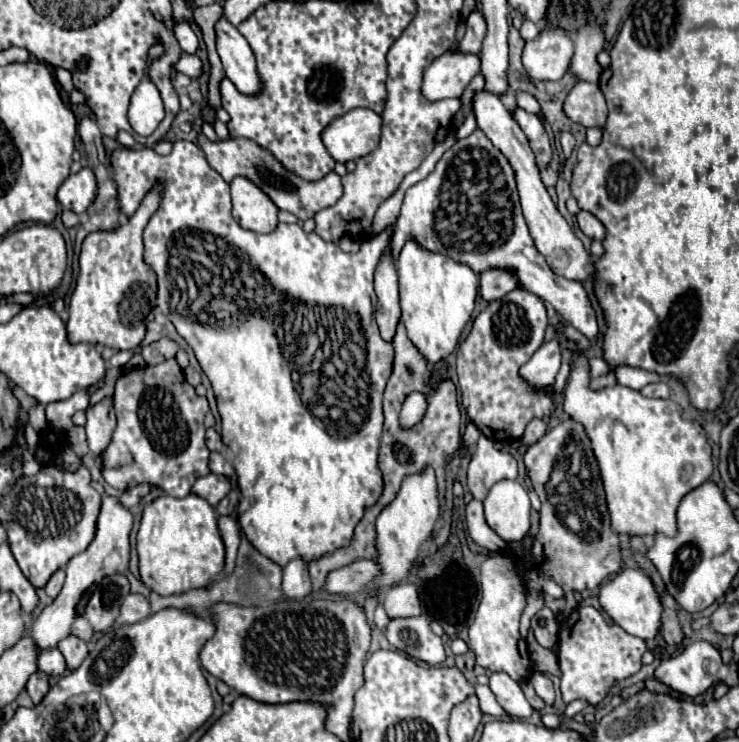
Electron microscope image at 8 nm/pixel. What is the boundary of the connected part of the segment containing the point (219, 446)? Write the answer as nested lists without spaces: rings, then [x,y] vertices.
[[[208,429],[208,431],[206,431],[206,447],[208,447],[210,451],[220,451],[220,453],[226,453],[224,443],[222,443],[220,435],[218,435],[214,429]]]

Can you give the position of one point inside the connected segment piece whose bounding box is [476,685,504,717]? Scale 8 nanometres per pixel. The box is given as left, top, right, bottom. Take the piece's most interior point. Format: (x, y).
(488, 704)

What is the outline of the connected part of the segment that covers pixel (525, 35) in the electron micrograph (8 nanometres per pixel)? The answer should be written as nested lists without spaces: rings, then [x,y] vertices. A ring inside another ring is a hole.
[[[524,21],[522,23],[522,29],[520,29],[520,37],[524,39],[524,41],[530,41],[530,39],[534,39],[536,35],[538,35],[538,31],[540,31],[540,25],[536,25],[536,23],[532,23],[532,21]]]

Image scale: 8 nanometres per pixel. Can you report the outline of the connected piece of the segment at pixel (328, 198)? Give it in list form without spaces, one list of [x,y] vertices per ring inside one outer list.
[[[200,133],[198,135],[198,145],[204,151],[210,167],[216,169],[224,177],[224,181],[230,183],[234,177],[246,177],[258,189],[262,189],[274,201],[274,205],[278,209],[290,211],[302,221],[314,217],[318,211],[326,209],[326,207],[332,207],[342,193],[340,177],[336,175],[336,171],[330,171],[328,175],[324,175],[318,181],[306,181],[306,179],[294,175],[292,171],[288,171],[268,149],[256,145],[252,139],[244,139],[244,137],[232,139],[232,137],[228,137],[228,139],[220,139],[220,141],[212,143],[210,139],[206,139]]]

